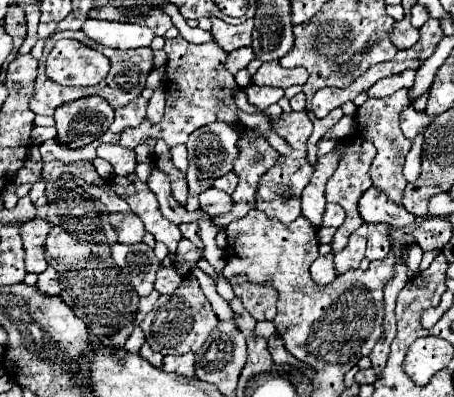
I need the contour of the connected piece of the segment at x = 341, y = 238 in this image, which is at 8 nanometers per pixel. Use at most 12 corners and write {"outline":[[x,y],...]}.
{"outline":[[361,135],[337,139],[337,171],[325,199],[347,217],[331,241],[343,251],[363,223],[357,203],[371,187],[367,171],[377,153]]}

